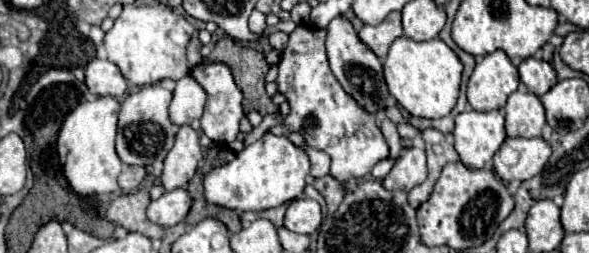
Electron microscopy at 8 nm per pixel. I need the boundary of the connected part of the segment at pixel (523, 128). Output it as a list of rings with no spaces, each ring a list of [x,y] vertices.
[[[515,90],[505,106],[505,130],[507,136],[537,138],[545,126],[545,108],[541,100],[527,92]]]

